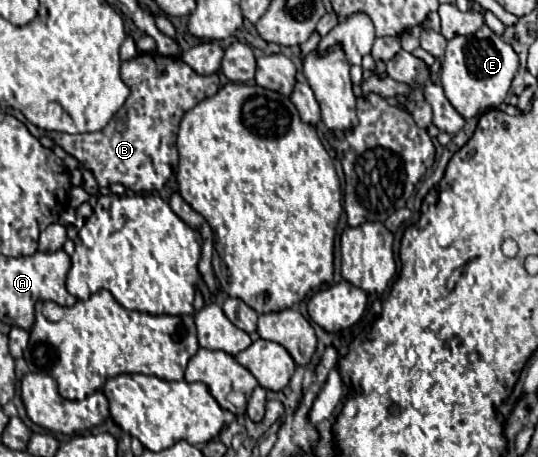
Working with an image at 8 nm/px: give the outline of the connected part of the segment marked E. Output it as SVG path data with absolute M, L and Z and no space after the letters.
M487 25L469 37L455 37L447 43L443 65L441 65L441 83L447 99L457 109L457 113L469 121L485 109L499 107L511 87L511 81L519 69L519 57L499 35L495 35Z

